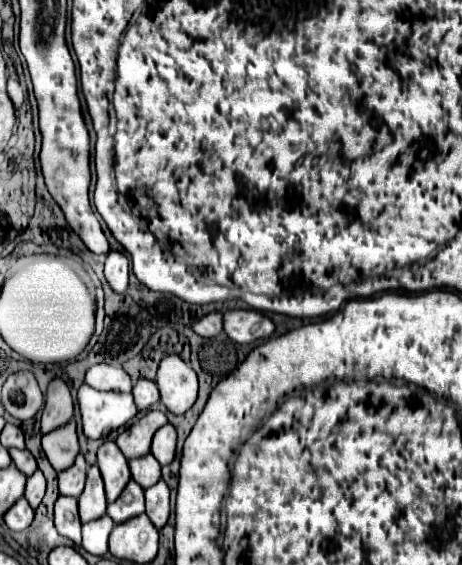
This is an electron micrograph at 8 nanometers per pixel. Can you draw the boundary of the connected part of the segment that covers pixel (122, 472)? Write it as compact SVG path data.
M104 442L98 448L96 458L98 458L98 468L106 486L106 498L108 502L114 502L130 480L128 460L124 458L124 454L114 442Z

